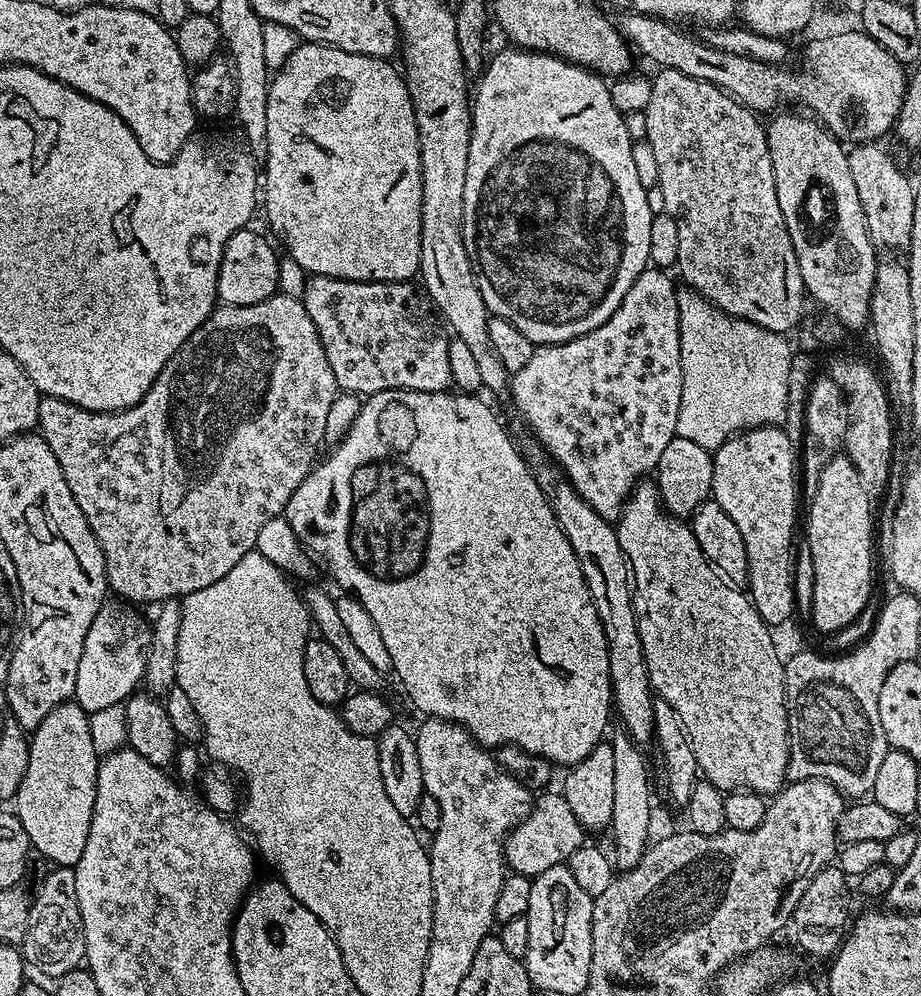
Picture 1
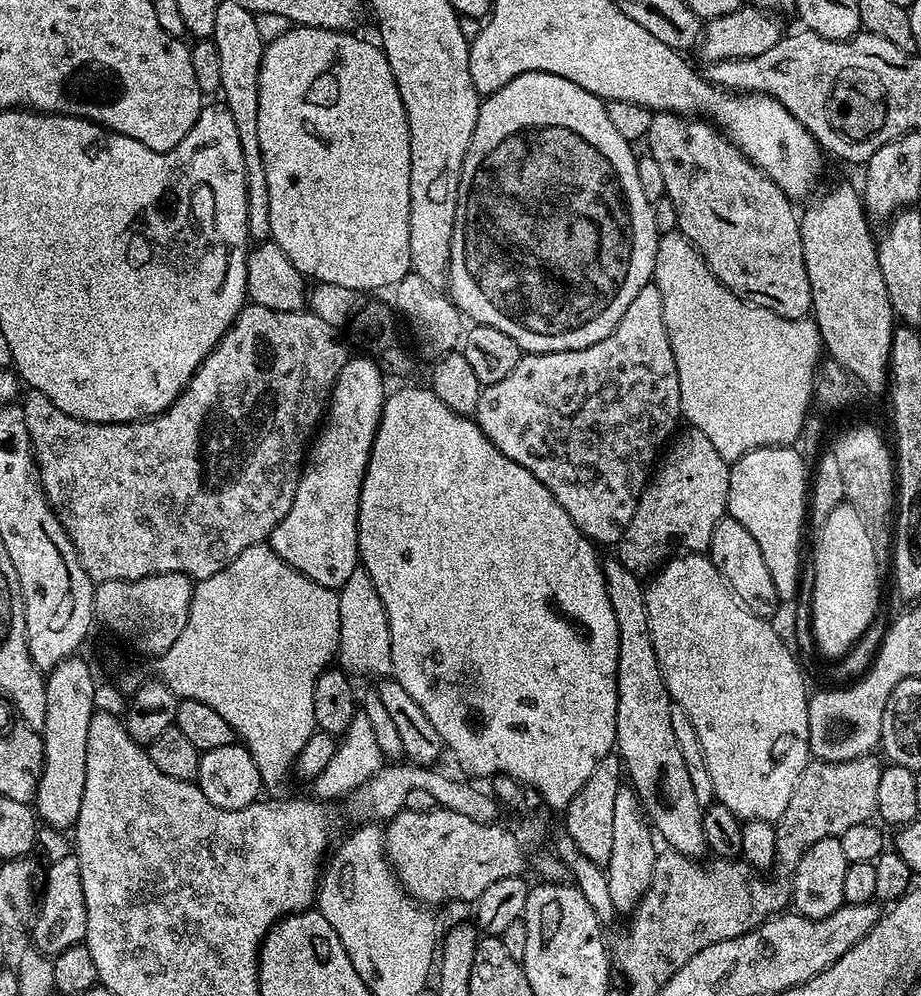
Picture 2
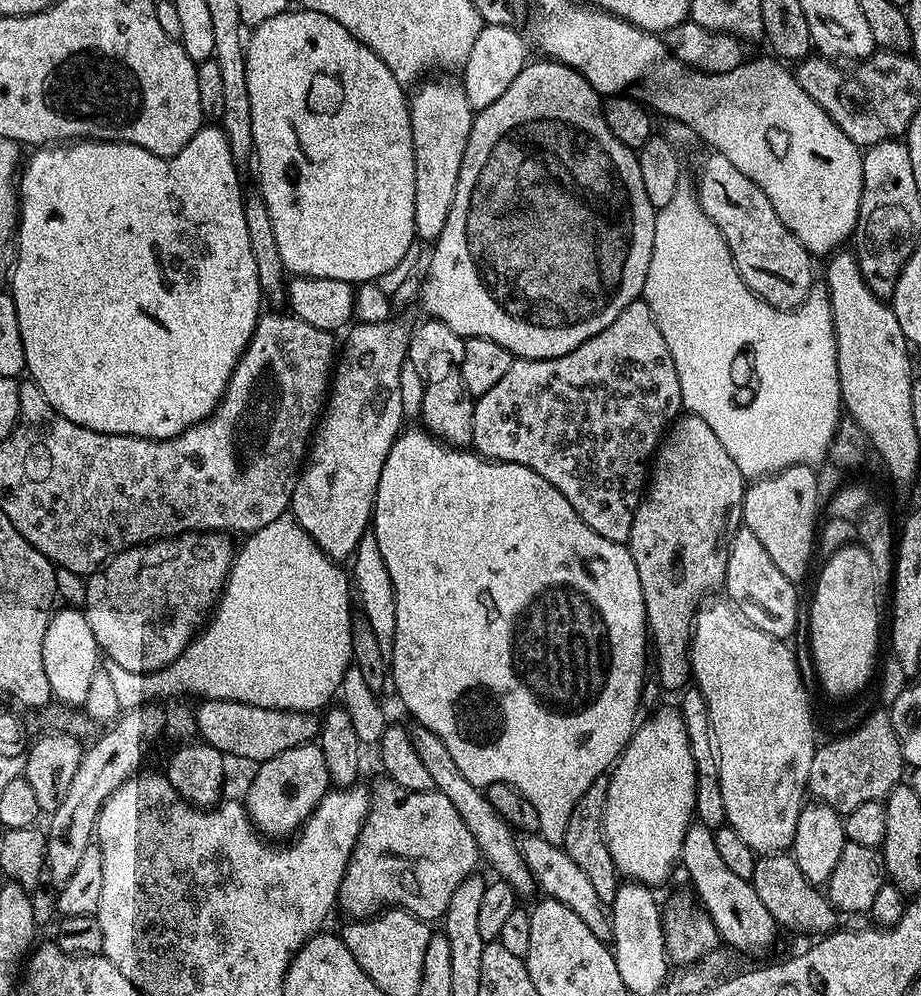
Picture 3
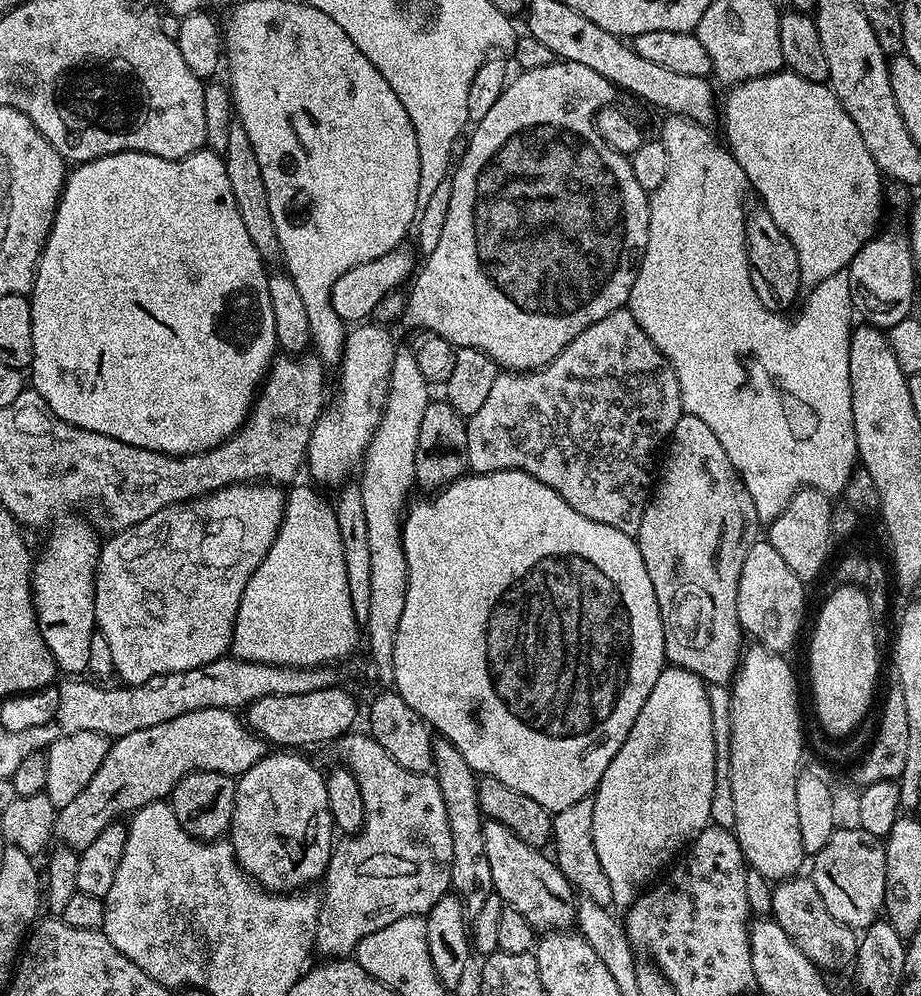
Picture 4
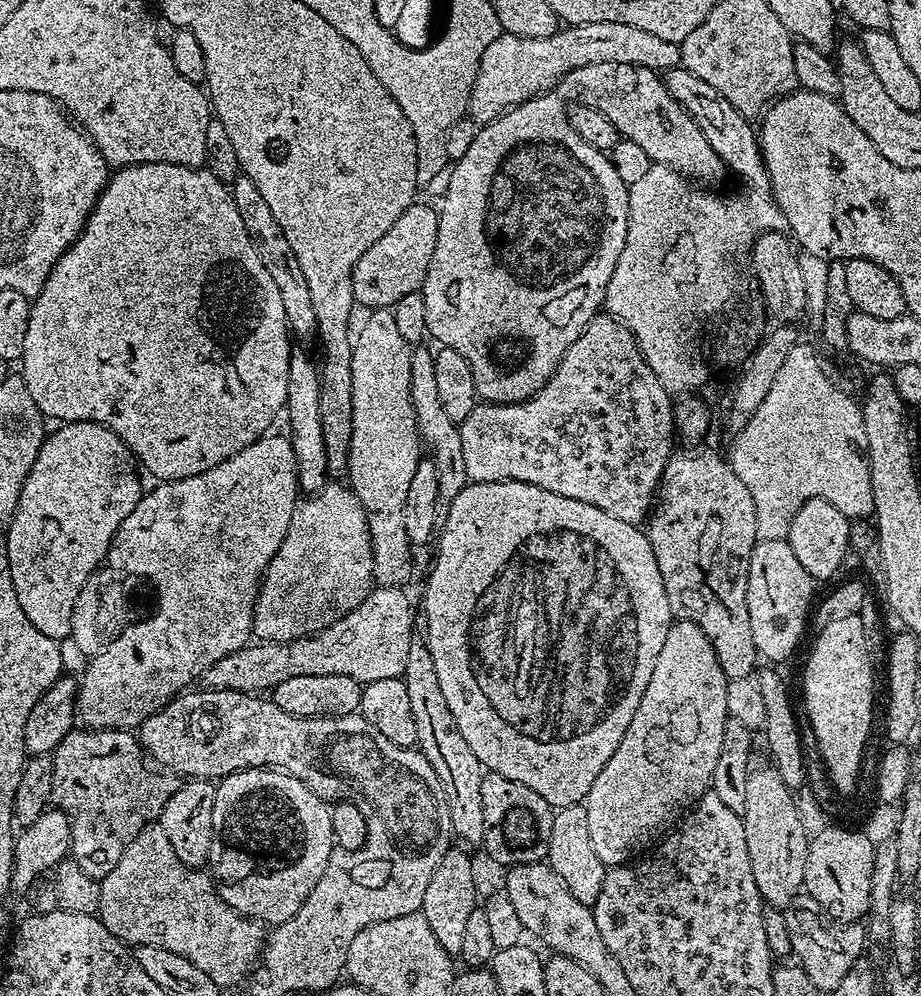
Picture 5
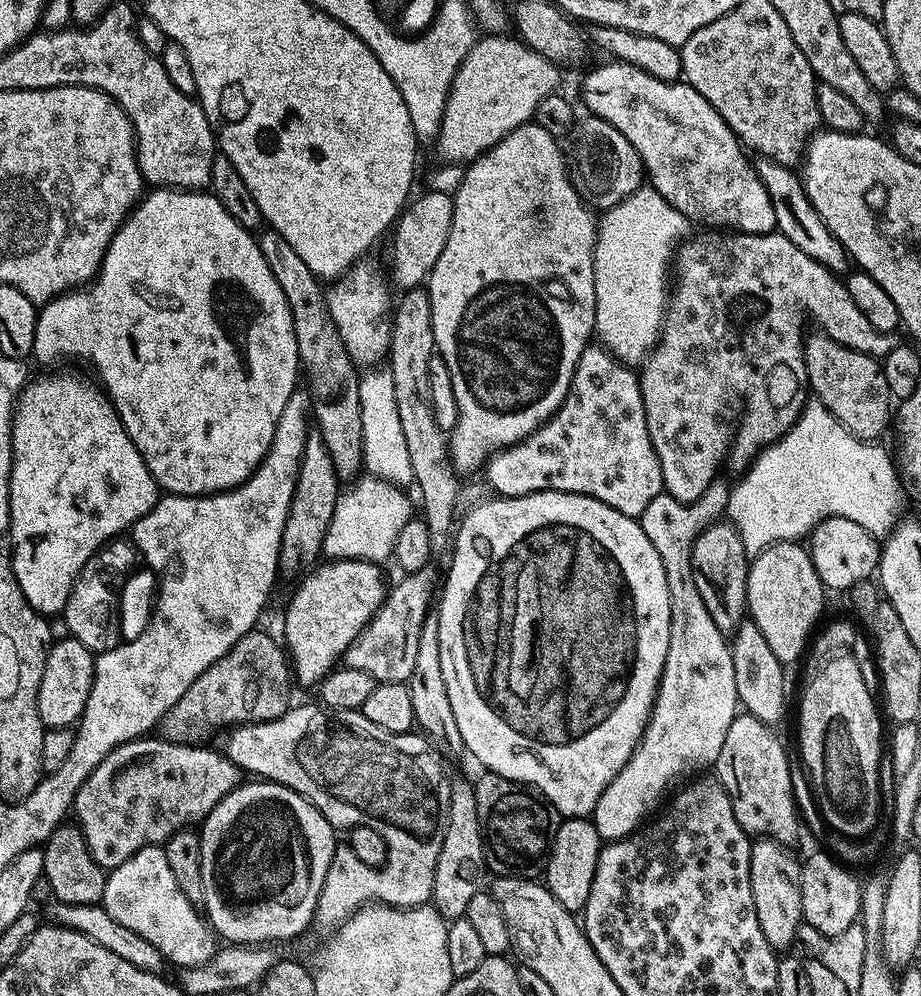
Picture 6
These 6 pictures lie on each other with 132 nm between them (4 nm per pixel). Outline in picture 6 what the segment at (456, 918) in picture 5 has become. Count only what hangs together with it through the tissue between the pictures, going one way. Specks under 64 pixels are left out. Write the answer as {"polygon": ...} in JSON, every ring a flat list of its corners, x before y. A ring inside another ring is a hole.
{"polygon":[[464,780,451,781,450,814,446,838,442,838,442,850,438,854,438,866,434,870,434,890,431,903,445,918,463,917,470,898,484,887,486,873,486,851,484,832,480,829,480,804,476,792]]}

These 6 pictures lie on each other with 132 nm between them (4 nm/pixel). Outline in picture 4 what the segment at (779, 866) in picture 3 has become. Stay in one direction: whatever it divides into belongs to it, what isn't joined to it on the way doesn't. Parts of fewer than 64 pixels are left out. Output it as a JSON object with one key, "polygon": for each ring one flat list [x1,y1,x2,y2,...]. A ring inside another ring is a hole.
{"polygon":[[797,874,773,887,771,919,782,926,794,946,798,946,798,950,802,950,802,954,806,954,806,958,810,958,821,970,851,965,856,959,857,929,838,922,827,912,826,902,822,902,822,894,818,894,818,886,814,886,807,875]]}

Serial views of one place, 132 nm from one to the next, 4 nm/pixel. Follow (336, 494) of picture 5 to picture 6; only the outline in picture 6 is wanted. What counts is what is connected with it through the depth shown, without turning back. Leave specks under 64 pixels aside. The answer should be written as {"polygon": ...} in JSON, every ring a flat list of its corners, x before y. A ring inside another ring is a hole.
{"polygon":[[361,475,355,482,343,489,336,503,336,513,330,522,330,530,326,530,323,555,332,560,369,560,372,564,383,565,394,550,394,542,398,542,398,530,413,519,412,500,403,487,379,480,377,476]]}

